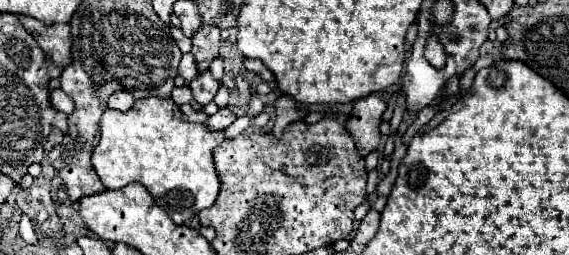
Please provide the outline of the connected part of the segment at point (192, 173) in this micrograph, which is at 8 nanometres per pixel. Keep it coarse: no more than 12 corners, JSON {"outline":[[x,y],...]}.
{"outline":[[171,100],[107,110],[93,168],[175,224],[215,204],[223,132]]}

